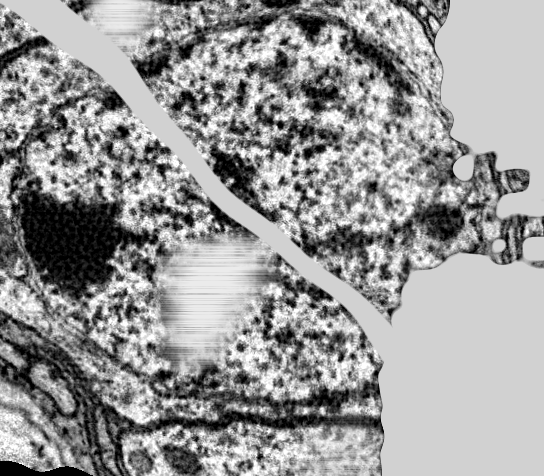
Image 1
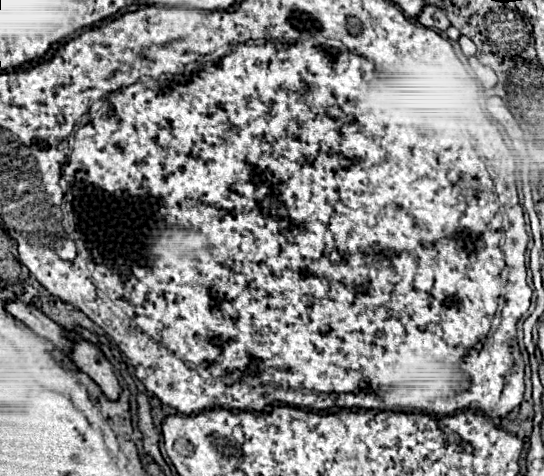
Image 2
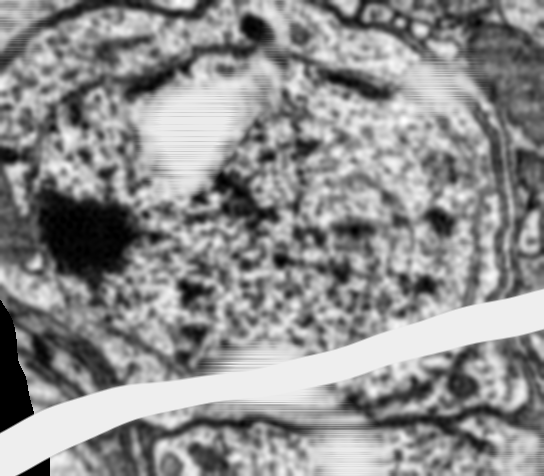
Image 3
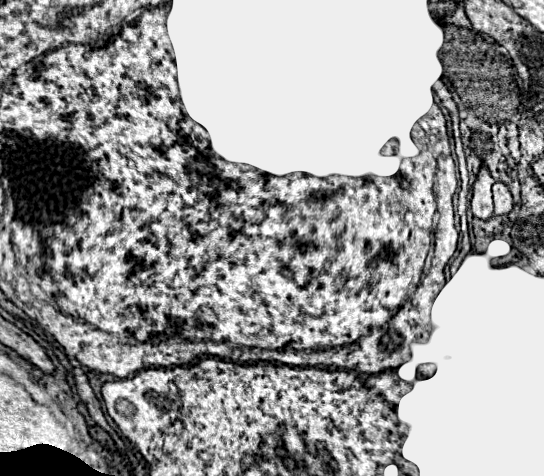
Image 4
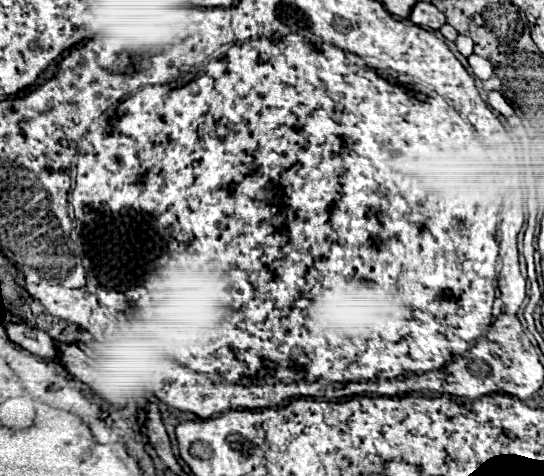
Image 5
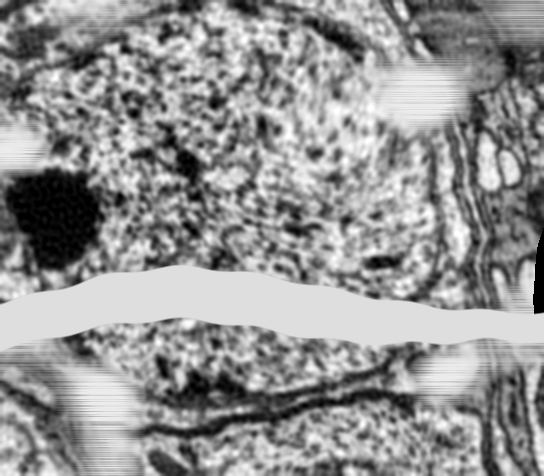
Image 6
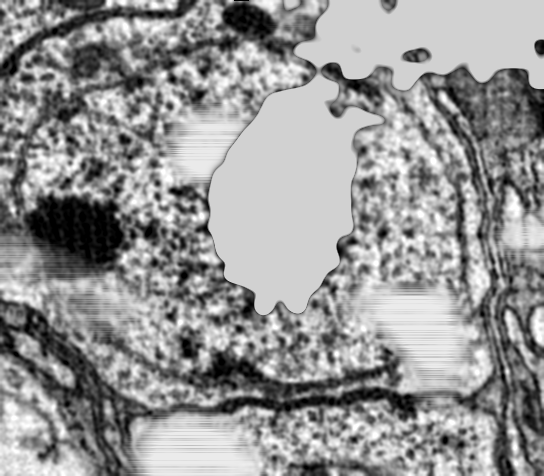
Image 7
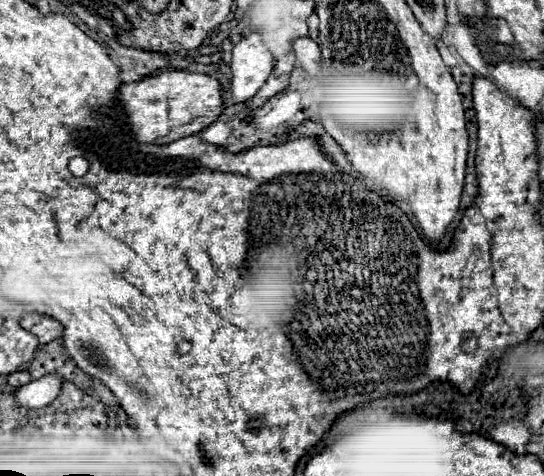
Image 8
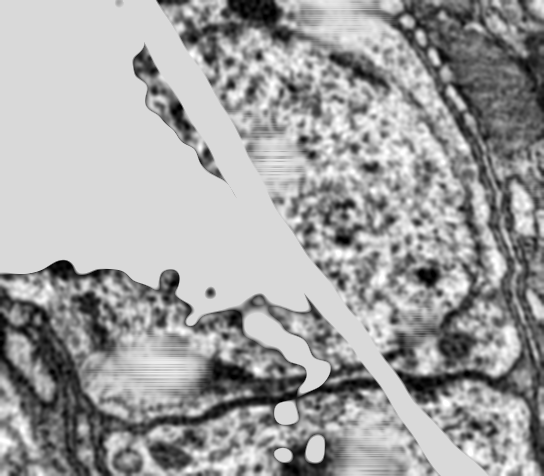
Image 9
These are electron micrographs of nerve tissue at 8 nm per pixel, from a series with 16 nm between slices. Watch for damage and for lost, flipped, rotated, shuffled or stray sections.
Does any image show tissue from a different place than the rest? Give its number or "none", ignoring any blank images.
8

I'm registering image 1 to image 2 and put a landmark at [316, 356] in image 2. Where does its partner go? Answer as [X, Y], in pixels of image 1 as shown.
[272, 364]

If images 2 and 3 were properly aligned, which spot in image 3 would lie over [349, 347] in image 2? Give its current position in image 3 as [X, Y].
[328, 337]

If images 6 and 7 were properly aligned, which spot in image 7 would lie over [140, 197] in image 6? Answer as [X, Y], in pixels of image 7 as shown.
[174, 232]

